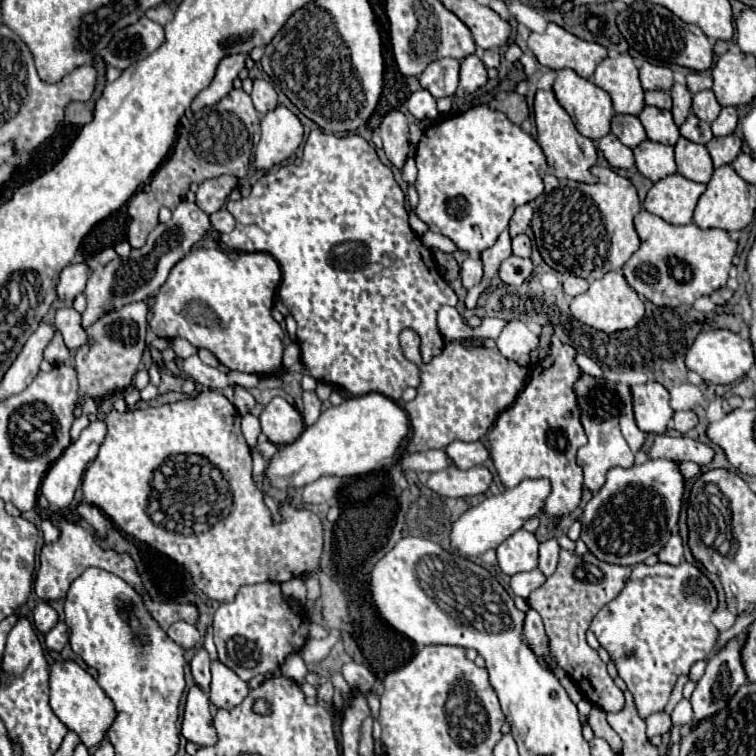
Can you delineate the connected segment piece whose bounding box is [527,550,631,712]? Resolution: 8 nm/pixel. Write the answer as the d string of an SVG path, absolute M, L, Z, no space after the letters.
M561 550L559 554L559 564L557 570L545 580L545 584L527 598L527 604L539 612L545 624L545 634L549 638L549 654L541 656L539 662L547 668L557 666L565 670L577 688L585 694L589 694L591 704L603 708L605 712L617 712L623 708L625 698L623 692L615 686L613 678L607 672L605 662L599 658L597 650L593 650L587 640L585 632L593 620L593 616L611 602L625 586L627 578L631 574L631 568L627 566L617 566L617 564L607 564L593 554L579 556L575 552Z

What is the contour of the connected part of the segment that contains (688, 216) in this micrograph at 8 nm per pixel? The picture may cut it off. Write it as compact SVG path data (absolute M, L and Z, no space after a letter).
M675 172L651 186L643 206L671 224L691 224L695 206L705 188L705 184L691 182Z

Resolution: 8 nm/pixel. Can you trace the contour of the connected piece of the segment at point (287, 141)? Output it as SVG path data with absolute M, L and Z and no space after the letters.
M279 104L261 120L261 140L255 146L255 166L267 170L291 158L303 142L303 136L305 132L299 118Z

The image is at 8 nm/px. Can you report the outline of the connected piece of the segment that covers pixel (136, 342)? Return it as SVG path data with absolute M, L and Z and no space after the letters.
M131 302L115 312L103 314L95 324L85 328L87 344L83 344L75 354L75 370L79 374L81 402L77 404L77 414L81 414L81 404L87 396L105 396L113 390L123 390L133 384L133 376L141 362L145 350L145 330L147 330L147 312L145 302Z

